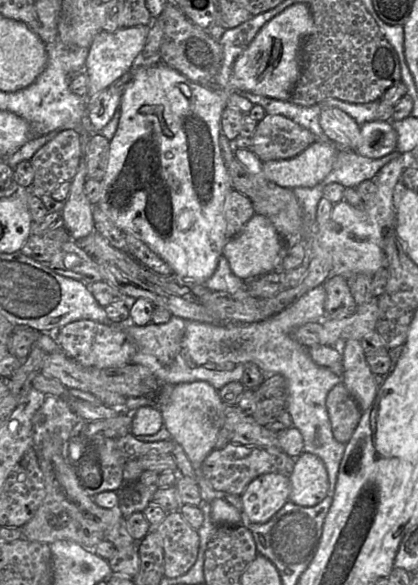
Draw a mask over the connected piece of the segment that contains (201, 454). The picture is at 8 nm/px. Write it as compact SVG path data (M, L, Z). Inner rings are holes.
M205 381L180 383L166 386L155 401L159 409L163 426L169 431L171 440L182 446L196 473L196 482L200 488L201 500L211 503L215 498L224 498L224 494L215 491L201 472L201 465L214 449L218 433L225 423L225 404L218 390Z

